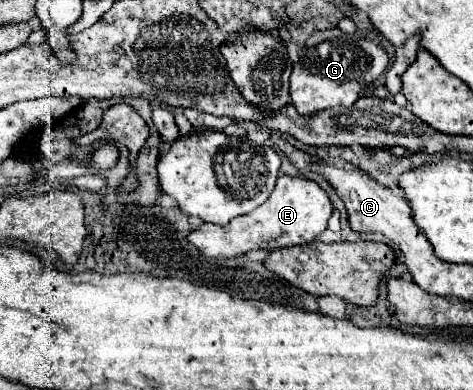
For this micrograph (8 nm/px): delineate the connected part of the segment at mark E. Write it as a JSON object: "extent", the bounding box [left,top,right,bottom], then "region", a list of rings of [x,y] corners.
{"extent":[189,175,331,257],"region":[[[279,175],[277,185],[271,193],[271,197],[253,209],[247,215],[233,217],[229,225],[213,225],[203,223],[199,229],[189,233],[189,243],[201,251],[205,257],[239,257],[253,249],[269,247],[271,241],[277,239],[277,249],[281,247],[293,247],[313,241],[319,233],[327,229],[327,221],[331,217],[331,201],[327,193],[311,179],[305,179],[301,175]]]}

